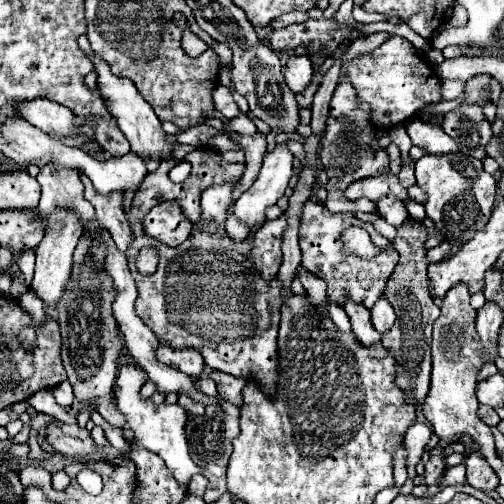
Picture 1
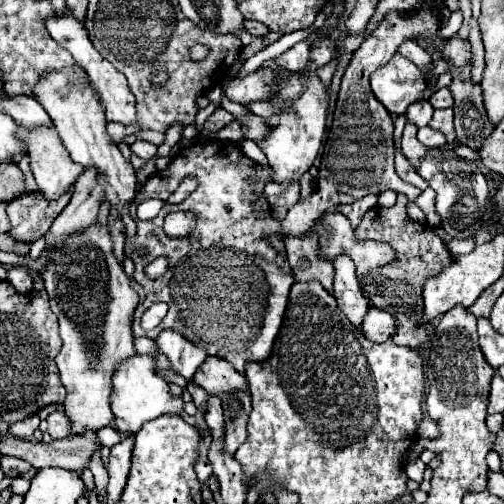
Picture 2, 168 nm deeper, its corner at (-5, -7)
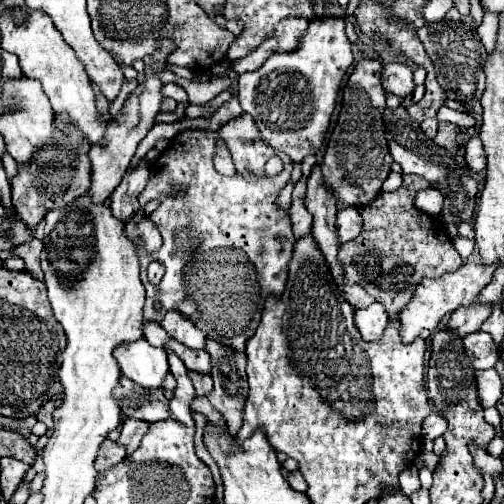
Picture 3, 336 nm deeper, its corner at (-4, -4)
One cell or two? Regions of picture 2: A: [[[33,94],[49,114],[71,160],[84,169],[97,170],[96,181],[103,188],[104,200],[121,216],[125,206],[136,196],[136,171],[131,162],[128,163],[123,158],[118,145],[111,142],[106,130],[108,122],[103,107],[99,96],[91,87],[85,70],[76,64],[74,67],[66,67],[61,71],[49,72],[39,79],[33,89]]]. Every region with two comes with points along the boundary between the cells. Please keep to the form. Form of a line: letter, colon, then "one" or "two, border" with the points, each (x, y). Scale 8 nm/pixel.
A: one

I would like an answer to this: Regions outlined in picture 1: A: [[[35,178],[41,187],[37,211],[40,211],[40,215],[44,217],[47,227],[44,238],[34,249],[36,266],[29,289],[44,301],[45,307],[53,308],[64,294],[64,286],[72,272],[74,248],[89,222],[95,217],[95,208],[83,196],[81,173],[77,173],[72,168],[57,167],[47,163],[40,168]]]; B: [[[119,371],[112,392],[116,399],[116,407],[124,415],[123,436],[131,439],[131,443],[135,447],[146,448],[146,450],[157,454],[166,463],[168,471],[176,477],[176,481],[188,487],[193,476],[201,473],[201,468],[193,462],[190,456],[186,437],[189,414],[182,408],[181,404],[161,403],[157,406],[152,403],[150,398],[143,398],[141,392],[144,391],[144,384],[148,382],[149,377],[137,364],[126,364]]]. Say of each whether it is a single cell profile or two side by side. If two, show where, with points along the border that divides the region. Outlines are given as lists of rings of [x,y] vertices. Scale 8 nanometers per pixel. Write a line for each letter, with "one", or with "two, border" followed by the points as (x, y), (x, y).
A: two, border (46, 222), (58, 207), (63, 207), (72, 210), (84, 228)
B: one

